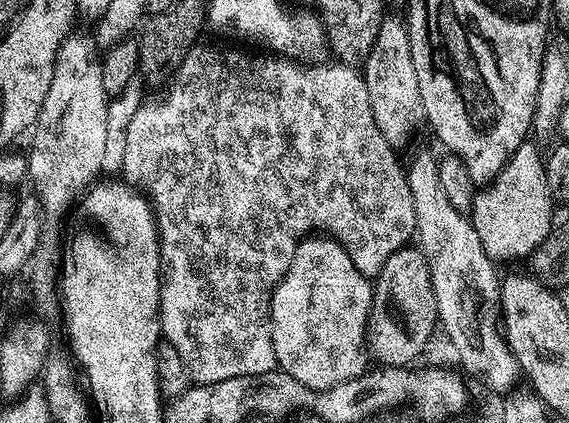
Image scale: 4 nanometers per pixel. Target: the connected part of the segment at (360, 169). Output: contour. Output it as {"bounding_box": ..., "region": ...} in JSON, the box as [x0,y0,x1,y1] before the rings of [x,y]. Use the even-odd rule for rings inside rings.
{"bounding_box":[120,43,416,385],"region":[[[195,43],[190,53],[182,59],[182,65],[165,89],[166,97],[163,100],[147,99],[138,107],[136,114],[132,114],[120,171],[125,183],[144,190],[154,209],[154,221],[158,224],[158,245],[162,248],[162,289],[158,303],[160,332],[165,343],[171,344],[176,354],[180,354],[184,360],[184,366],[195,385],[215,384],[237,376],[261,378],[278,368],[270,329],[270,299],[292,266],[299,244],[311,234],[319,230],[329,234],[350,255],[360,274],[374,278],[384,262],[396,254],[396,250],[411,243],[416,232],[416,206],[412,202],[412,190],[406,181],[404,166],[394,157],[395,147],[384,138],[380,126],[376,126],[366,77],[357,67],[333,62],[305,68],[302,64],[294,65],[292,61],[285,60],[282,54],[261,56],[258,52],[213,48],[210,44],[202,43]]]}

